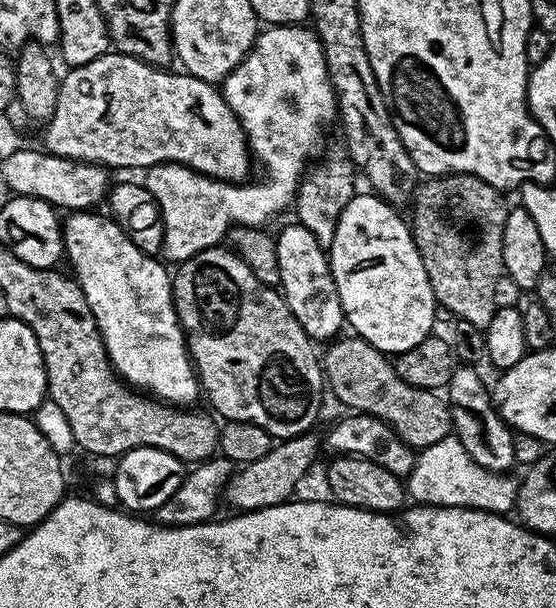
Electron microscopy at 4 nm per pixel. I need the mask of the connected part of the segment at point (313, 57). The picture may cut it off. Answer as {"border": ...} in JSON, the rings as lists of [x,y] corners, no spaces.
{"border":[[[281,24],[264,27],[255,37],[251,53],[222,80],[221,91],[229,110],[233,110],[241,122],[250,155],[263,167],[263,180],[255,180],[252,184],[214,180],[212,176],[202,176],[200,172],[183,164],[158,164],[146,169],[145,187],[153,194],[163,219],[162,255],[174,262],[188,260],[206,248],[216,247],[236,226],[263,228],[278,212],[286,208],[288,211],[292,207],[299,182],[309,167],[309,161],[316,155],[314,152],[323,140],[323,128],[337,120],[335,87],[329,78],[323,44],[307,26]]]}

